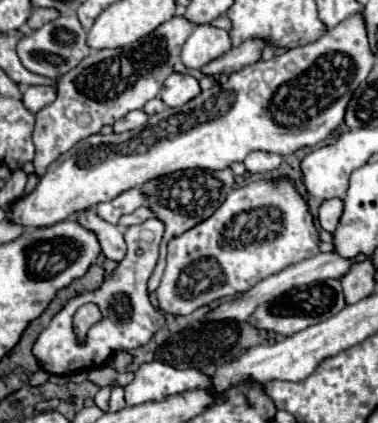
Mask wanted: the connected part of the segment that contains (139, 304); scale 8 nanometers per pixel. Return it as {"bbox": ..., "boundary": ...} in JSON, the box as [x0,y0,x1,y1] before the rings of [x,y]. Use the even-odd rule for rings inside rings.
{"bbox":[33,218,165,376],"boundary":[[[149,218],[143,224],[129,226],[125,230],[125,242],[127,242],[127,254],[121,262],[117,262],[117,268],[111,272],[109,278],[103,280],[103,284],[97,290],[83,292],[75,298],[71,298],[49,322],[47,330],[39,334],[39,338],[33,344],[33,356],[39,360],[41,368],[49,374],[57,376],[71,376],[81,370],[97,368],[107,364],[111,356],[119,350],[135,350],[143,344],[147,344],[153,334],[165,324],[165,315],[162,310],[155,309],[149,296],[147,296],[147,280],[157,264],[159,256],[159,242],[163,236],[163,222],[157,218]],[[95,302],[101,310],[101,320],[93,324],[87,332],[87,342],[79,344],[73,334],[73,314],[79,306]]]}

